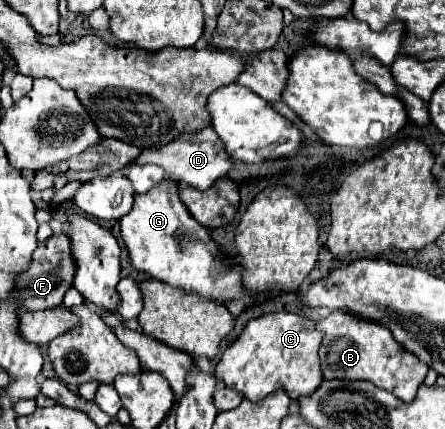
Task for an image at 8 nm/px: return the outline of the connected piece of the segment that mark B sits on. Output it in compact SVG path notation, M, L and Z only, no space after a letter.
M335 310L323 322L317 322L317 330L323 332L323 342L319 348L323 378L369 380L405 402L411 402L411 398L415 398L429 366L405 350L399 342L395 342L387 326L365 318L355 318L343 310Z

